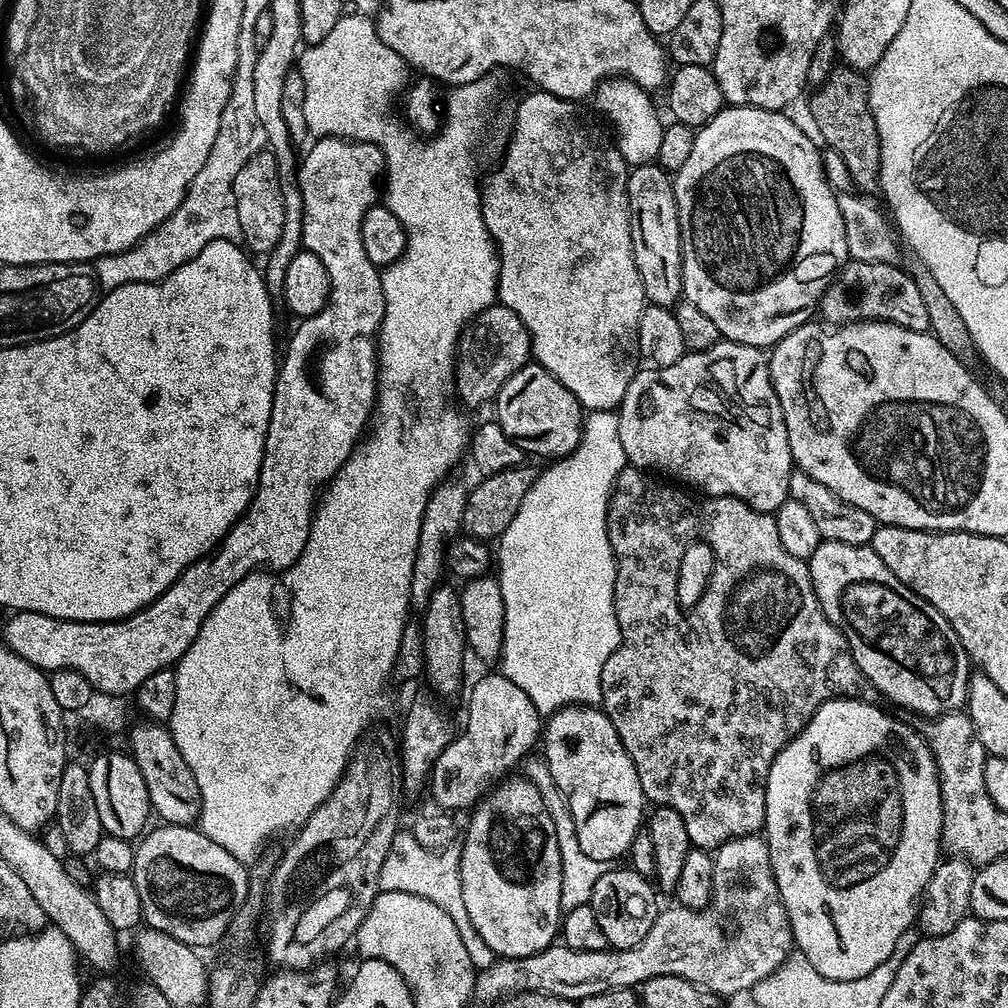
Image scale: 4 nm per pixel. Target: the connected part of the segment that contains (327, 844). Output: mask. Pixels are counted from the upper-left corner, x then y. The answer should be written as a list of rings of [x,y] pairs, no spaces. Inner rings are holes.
[[[366,744],[348,761],[348,769],[334,786],[330,798],[295,833],[296,844],[285,850],[272,880],[270,876],[267,883],[268,956],[280,967],[277,969],[307,970],[332,958],[347,940],[349,943],[355,937],[381,892],[382,862],[386,862],[400,820],[396,795],[402,792],[402,768],[395,751],[391,752],[384,744]]]

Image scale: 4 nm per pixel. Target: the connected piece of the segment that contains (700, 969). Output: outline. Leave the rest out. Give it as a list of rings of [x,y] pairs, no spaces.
[[[763,835],[743,836],[726,841],[721,848],[715,849],[712,861],[716,889],[712,892],[711,902],[704,908],[671,906],[672,908],[666,909],[665,912],[664,909],[657,911],[650,934],[646,934],[646,938],[642,938],[636,948],[574,950],[562,942],[557,942],[526,958],[500,958],[489,963],[488,967],[477,975],[475,995],[496,1002],[518,992],[541,992],[579,1002],[594,994],[606,994],[610,990],[635,989],[637,986],[643,986],[650,978],[659,976],[681,976],[691,984],[697,984],[701,990],[717,992],[720,996],[747,993],[774,970],[783,968],[784,960],[794,948],[792,929],[788,927],[788,915],[778,894],[768,841]]]

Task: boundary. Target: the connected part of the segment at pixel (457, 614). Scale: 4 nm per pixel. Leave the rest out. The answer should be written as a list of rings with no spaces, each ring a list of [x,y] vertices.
[[[447,586],[435,588],[430,594],[428,605],[422,609],[422,616],[425,640],[423,675],[428,678],[427,687],[441,697],[452,696],[460,688],[460,679],[464,676],[464,652],[466,656],[469,651],[459,591]]]

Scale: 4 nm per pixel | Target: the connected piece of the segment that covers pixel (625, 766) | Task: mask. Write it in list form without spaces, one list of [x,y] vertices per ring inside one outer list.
[[[568,705],[565,708],[550,715],[543,727],[542,731],[542,753],[545,764],[550,770],[552,782],[559,790],[560,795],[568,804],[568,809],[571,812],[571,818],[574,822],[575,833],[578,834],[578,844],[584,844],[584,824],[596,824],[596,820],[644,820],[646,816],[646,801],[642,784],[638,779],[638,772],[634,767],[633,759],[626,753],[626,748],[622,744],[621,738],[618,737],[618,730],[614,729],[612,719],[605,715],[603,709],[591,705]]]

